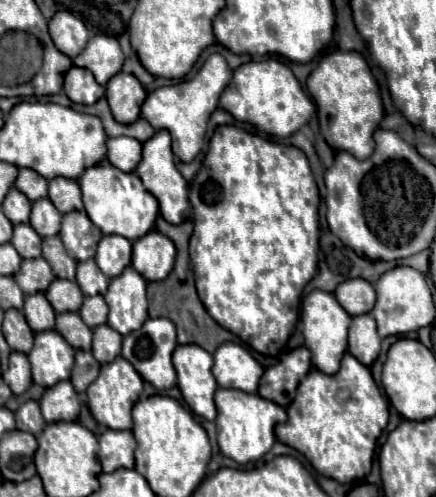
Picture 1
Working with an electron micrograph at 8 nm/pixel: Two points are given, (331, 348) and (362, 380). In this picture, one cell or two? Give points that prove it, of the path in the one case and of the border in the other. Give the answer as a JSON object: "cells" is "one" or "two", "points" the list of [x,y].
{"cells":"two","points":[[313,368],[319,369],[322,373],[337,373],[337,370],[339,370],[339,368],[341,367],[341,358],[344,356],[344,353],[347,352]]}

